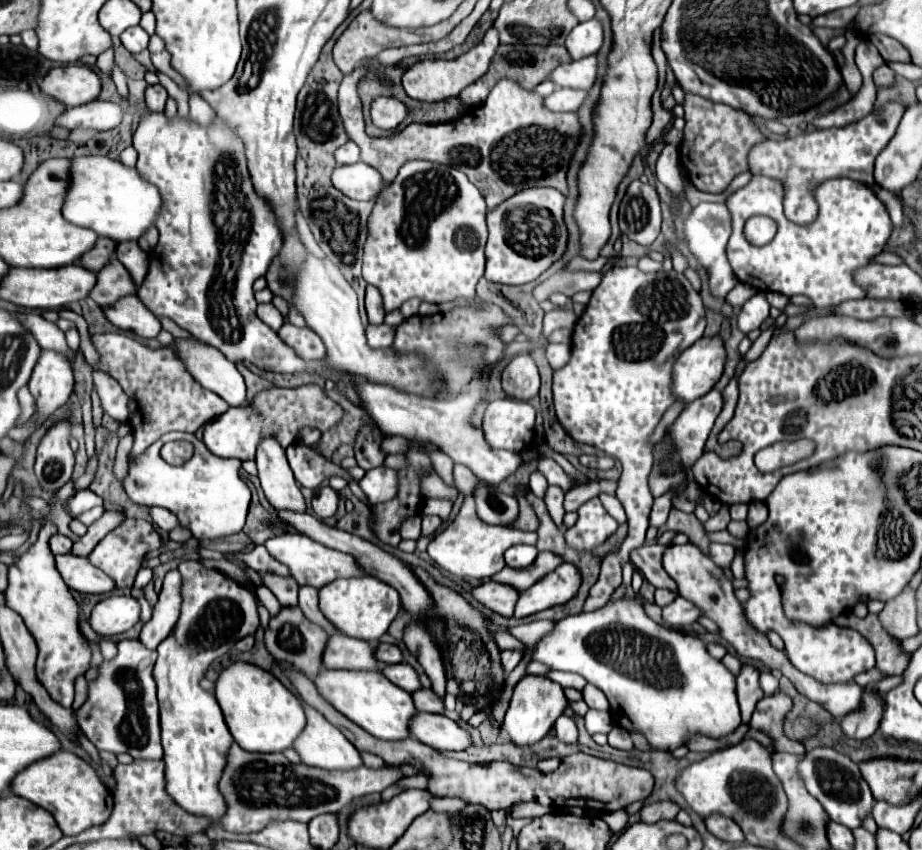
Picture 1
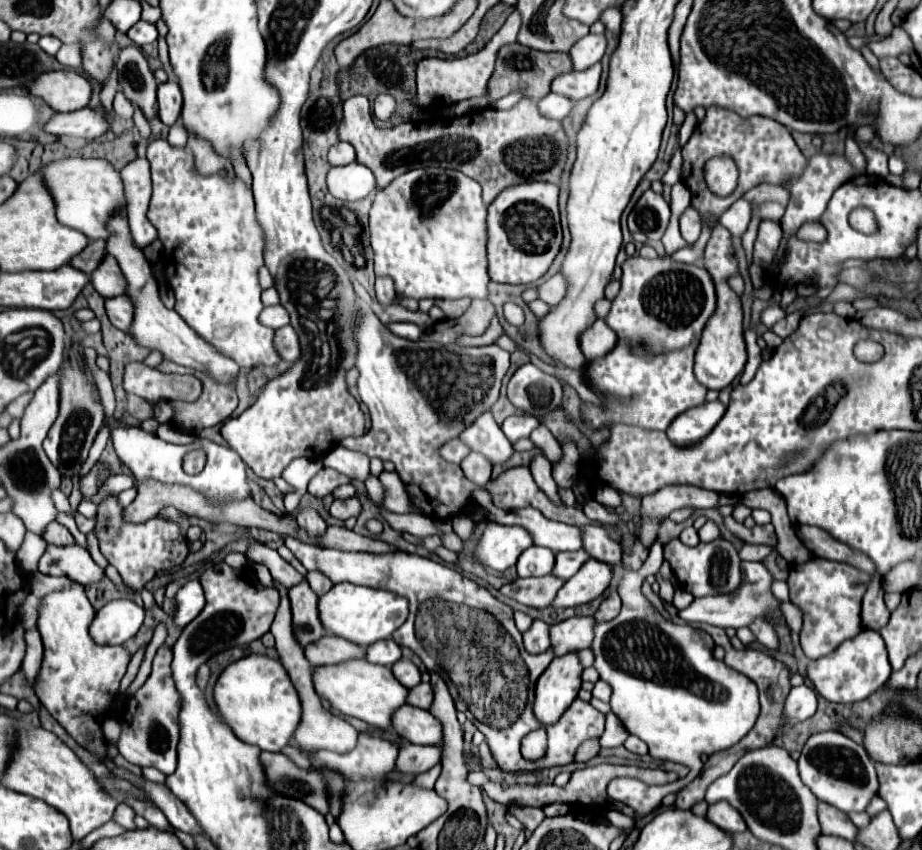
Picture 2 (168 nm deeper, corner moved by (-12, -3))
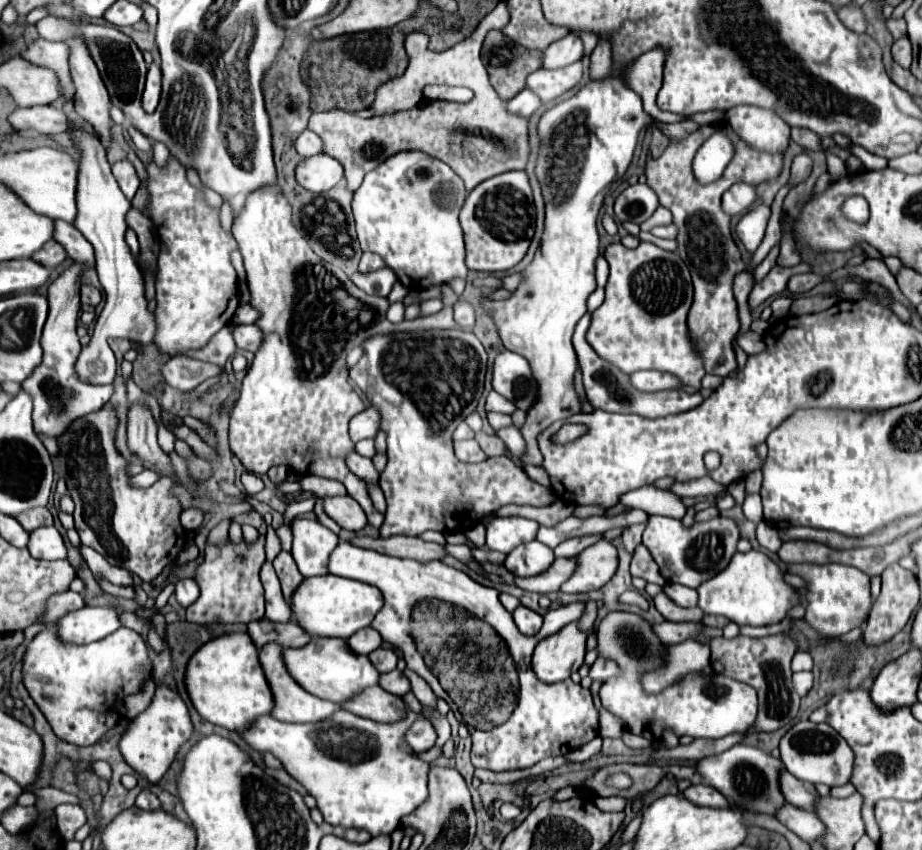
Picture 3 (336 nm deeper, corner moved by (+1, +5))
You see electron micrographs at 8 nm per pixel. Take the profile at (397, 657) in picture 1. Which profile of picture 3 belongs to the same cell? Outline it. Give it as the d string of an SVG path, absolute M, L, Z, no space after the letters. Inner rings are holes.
M365 627L365 629L357 631L355 635L351 635L351 637L347 639L349 647L351 647L355 653L359 653L359 655L369 655L371 651L379 649L379 647L381 647L381 641L383 641L381 635L379 635L373 627Z

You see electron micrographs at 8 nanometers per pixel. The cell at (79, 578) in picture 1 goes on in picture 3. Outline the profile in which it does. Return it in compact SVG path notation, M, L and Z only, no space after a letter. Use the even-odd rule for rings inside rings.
M43 527L43 529L35 529L31 533L29 553L35 559L45 559L45 561L67 559L67 547L55 527Z

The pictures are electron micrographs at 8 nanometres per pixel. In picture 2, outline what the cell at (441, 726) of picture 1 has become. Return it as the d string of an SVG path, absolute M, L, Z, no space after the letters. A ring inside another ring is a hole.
M402 705L392 713L392 731L416 745L432 745L442 741L440 721L426 709Z

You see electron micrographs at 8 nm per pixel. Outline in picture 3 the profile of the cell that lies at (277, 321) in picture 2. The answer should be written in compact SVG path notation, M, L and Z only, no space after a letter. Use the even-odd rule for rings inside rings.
M241 305L241 309L237 309L233 321L237 323L255 323L259 319L259 311L253 305Z

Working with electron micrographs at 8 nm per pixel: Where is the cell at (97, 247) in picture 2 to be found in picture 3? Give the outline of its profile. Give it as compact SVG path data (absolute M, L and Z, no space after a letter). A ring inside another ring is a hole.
M49 241L47 245L43 245L43 249L41 251L37 251L35 255L33 255L33 261L37 261L37 263L41 263L41 265L45 265L45 267L57 267L59 263L63 263L67 259L67 255L65 255L65 249L57 243L57 241Z

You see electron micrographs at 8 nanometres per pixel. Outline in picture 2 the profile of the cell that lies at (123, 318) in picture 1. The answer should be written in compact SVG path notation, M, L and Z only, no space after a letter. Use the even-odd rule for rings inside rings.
M118 295L114 299L106 299L106 313L108 313L108 319L114 327L126 331L130 321L132 321L132 307L130 301L124 297L124 295Z

